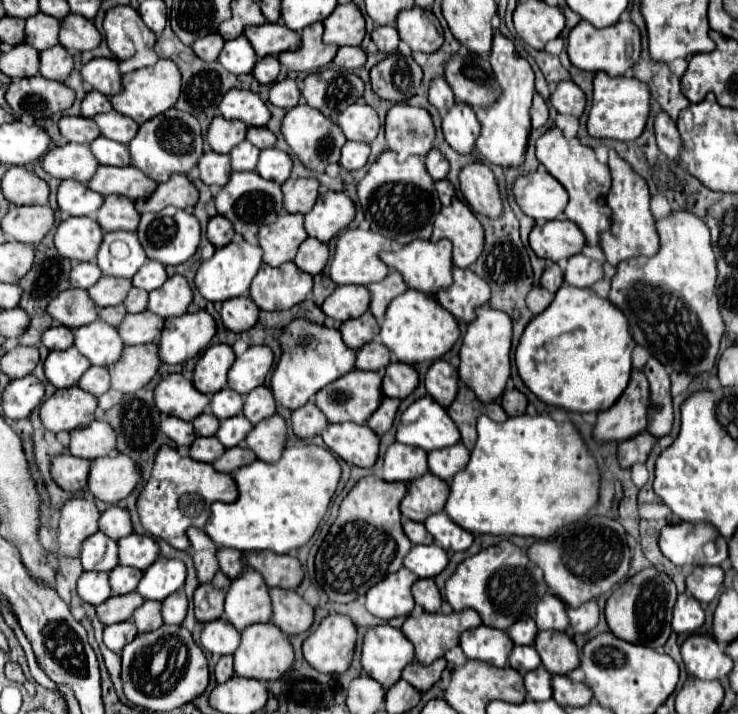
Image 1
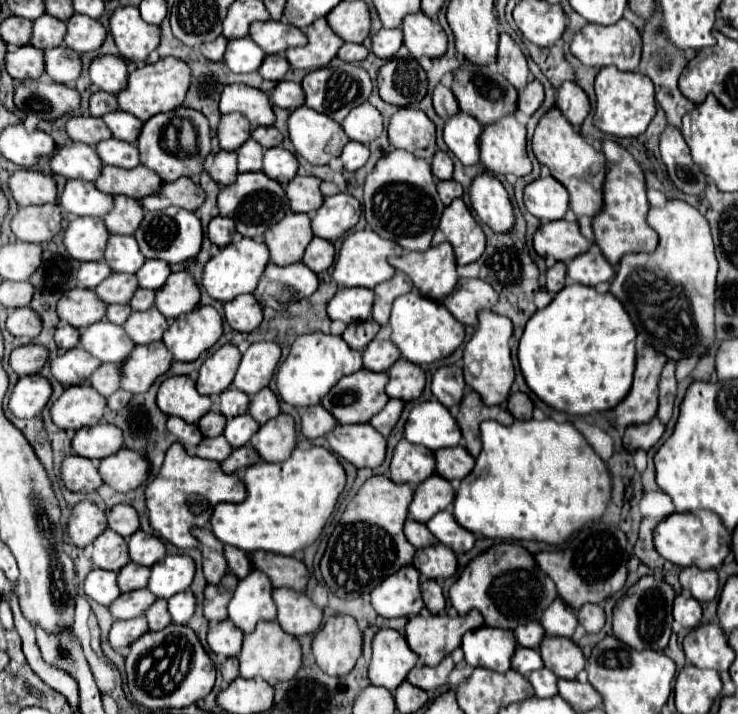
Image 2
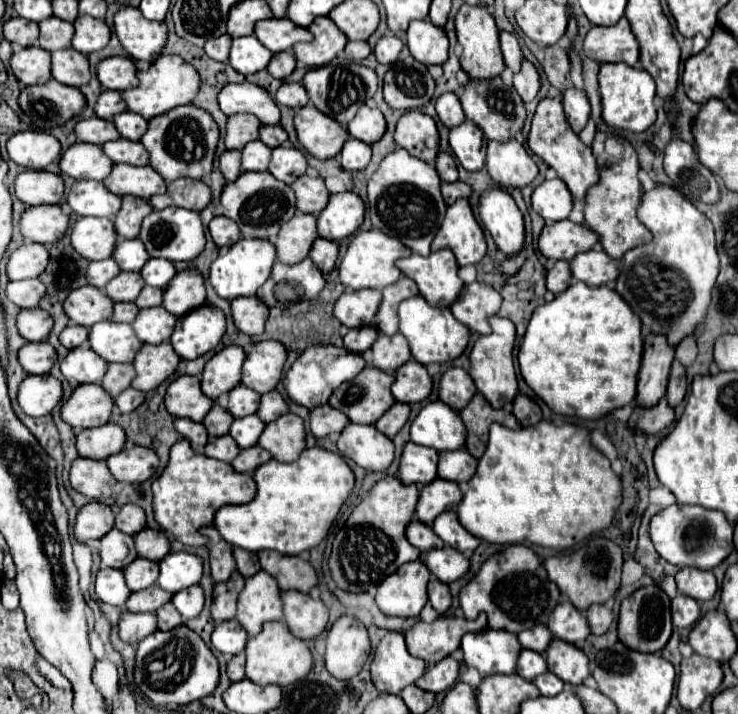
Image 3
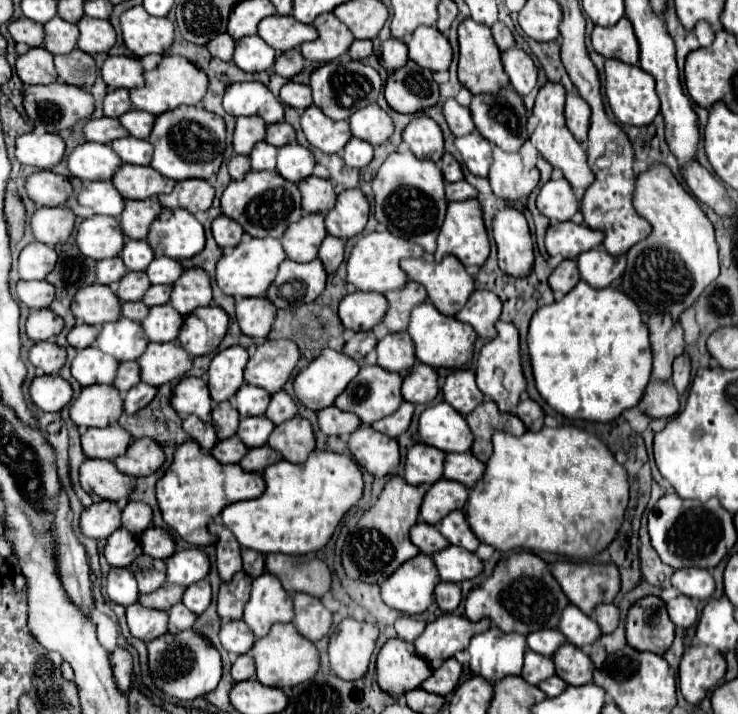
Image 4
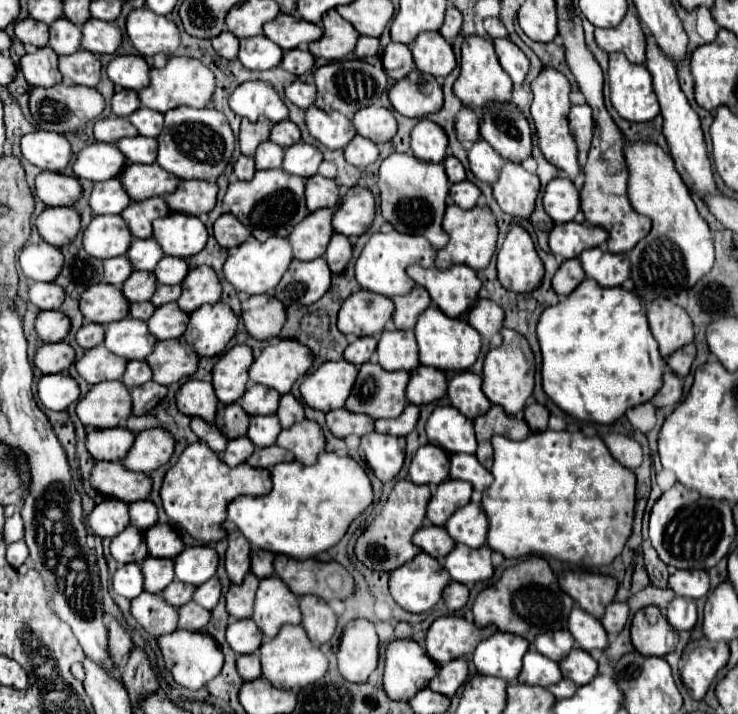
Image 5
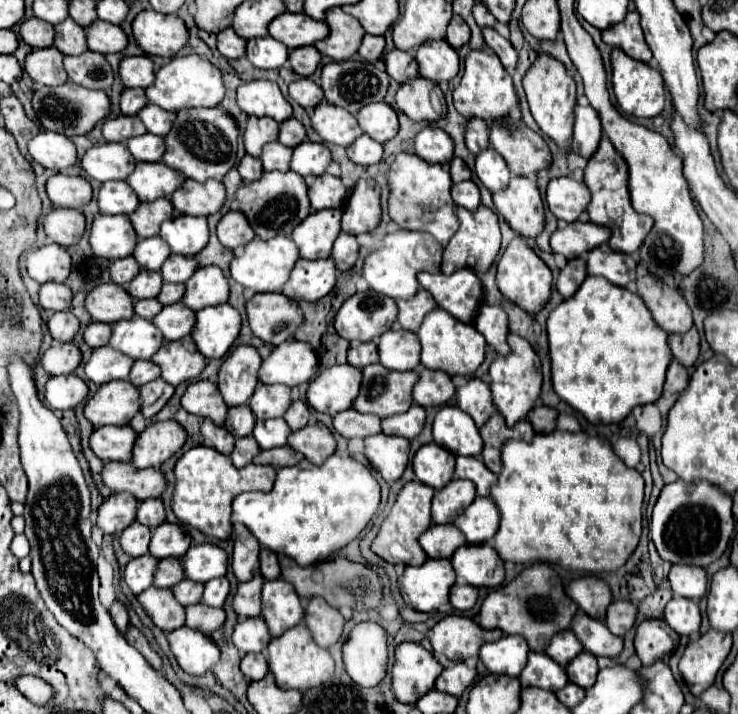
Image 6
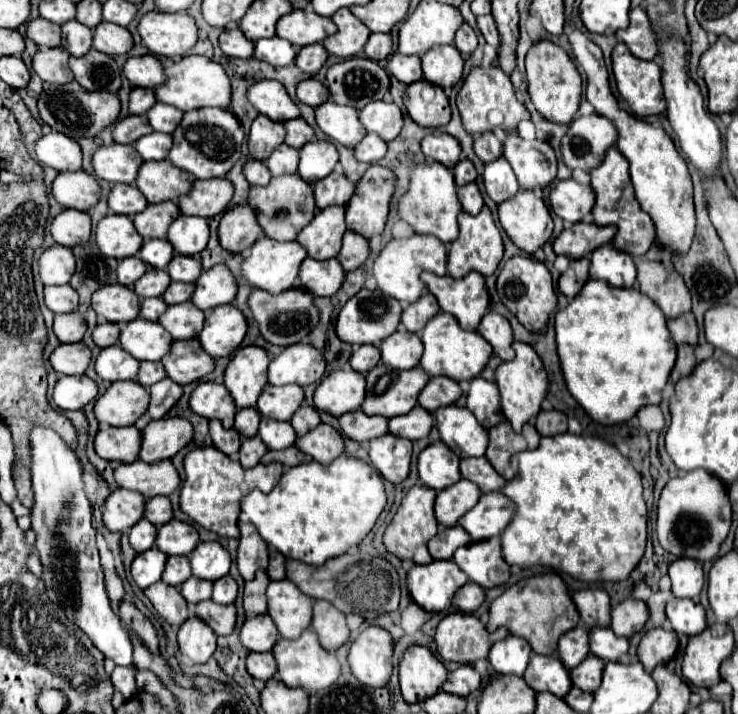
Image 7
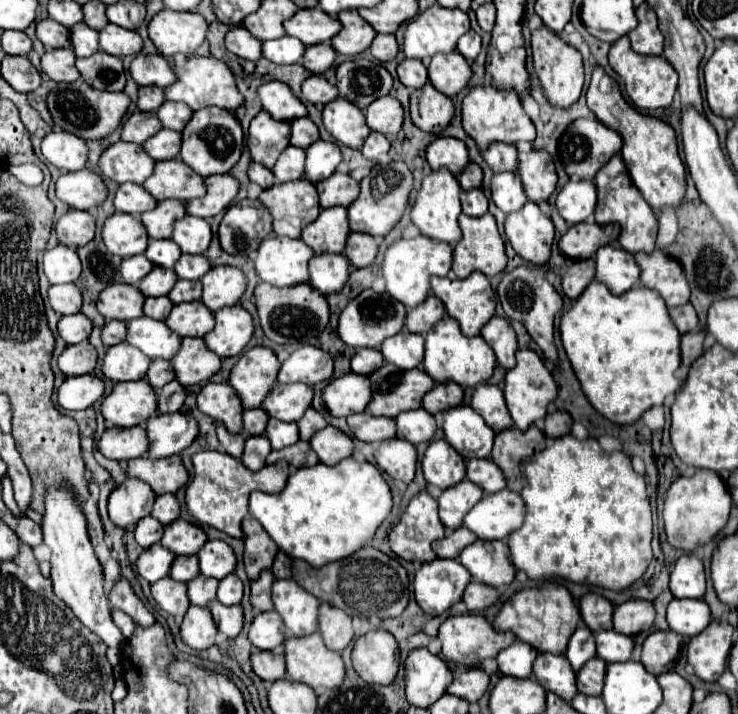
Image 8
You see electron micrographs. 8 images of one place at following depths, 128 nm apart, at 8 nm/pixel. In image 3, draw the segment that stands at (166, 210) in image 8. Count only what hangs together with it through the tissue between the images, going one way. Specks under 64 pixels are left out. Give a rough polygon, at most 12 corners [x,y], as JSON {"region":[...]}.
{"region":[[124,196],[114,218],[120,238],[136,238],[152,212],[148,200]]}

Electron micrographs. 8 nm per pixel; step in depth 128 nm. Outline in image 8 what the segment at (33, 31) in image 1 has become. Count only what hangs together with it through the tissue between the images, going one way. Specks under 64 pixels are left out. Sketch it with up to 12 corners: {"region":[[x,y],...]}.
{"region":[[84,22],[70,28],[76,56],[98,52],[98,32]]}

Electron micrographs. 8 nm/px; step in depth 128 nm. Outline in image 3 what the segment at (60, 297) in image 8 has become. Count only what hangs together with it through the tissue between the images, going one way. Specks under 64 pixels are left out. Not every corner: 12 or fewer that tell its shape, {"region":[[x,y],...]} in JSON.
{"region":[[38,278],[8,282],[6,298],[36,308],[46,288]]}

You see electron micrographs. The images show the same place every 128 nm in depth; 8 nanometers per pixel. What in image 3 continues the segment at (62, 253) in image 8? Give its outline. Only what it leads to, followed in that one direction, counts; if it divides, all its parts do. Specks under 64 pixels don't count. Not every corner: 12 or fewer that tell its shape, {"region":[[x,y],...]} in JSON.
{"region":[[44,244],[18,246],[6,264],[10,280],[38,278],[48,264]]}

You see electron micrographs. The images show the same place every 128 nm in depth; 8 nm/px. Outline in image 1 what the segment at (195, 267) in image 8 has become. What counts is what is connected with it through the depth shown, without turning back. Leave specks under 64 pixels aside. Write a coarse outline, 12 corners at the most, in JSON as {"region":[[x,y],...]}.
{"region":[[156,260],[136,272],[132,284],[150,292],[166,282],[164,266]]}

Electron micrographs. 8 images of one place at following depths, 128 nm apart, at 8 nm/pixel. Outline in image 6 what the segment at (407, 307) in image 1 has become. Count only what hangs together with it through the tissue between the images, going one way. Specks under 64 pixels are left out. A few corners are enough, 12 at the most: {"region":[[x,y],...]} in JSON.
{"region":[[442,308],[426,314],[422,364],[474,374],[486,340]]}

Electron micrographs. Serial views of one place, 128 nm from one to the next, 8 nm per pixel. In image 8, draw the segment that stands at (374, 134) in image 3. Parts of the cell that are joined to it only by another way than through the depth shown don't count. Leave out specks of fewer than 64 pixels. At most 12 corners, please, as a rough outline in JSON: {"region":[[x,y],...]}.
{"region":[[392,96],[366,108],[368,128],[394,138],[404,110]]}

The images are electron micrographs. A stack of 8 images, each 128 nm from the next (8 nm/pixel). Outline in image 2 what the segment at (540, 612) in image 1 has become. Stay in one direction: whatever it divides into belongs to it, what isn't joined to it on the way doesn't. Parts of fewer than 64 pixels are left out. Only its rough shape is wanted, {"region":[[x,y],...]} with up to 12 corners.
{"region":[[560,598],[544,610],[540,624],[550,636],[574,634],[574,610]]}

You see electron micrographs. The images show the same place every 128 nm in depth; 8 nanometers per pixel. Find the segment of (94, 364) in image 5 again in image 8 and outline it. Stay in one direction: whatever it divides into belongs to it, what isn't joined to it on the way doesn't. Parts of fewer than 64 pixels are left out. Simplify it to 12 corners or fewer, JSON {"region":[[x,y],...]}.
{"region":[[122,342],[102,372],[112,382],[142,380],[150,358]]}

